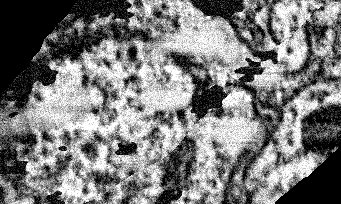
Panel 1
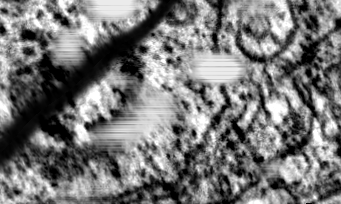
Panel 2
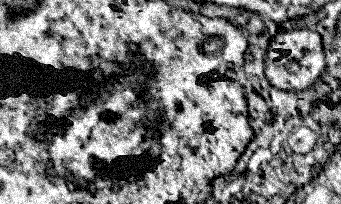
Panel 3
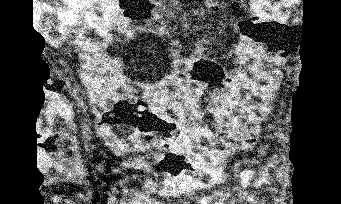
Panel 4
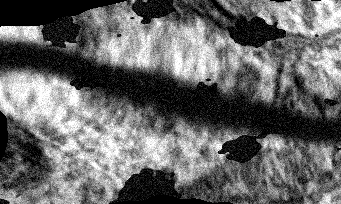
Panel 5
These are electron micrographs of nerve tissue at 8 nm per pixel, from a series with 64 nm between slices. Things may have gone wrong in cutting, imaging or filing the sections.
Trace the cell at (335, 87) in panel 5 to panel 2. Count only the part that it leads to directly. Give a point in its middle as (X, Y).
(280, 19)

